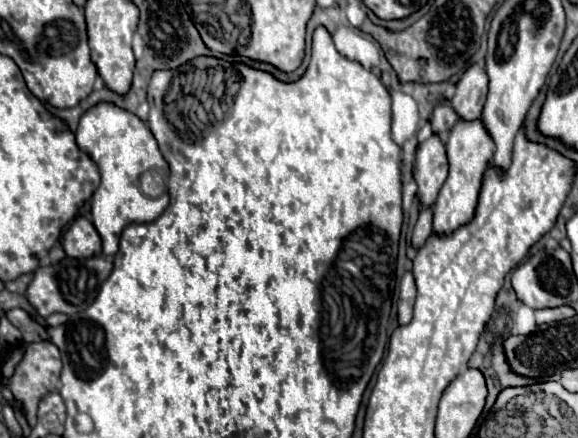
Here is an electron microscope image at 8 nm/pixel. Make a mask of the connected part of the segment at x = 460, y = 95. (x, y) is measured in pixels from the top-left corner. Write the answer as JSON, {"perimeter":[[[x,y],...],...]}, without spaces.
{"perimeter":[[[473,63],[459,79],[451,105],[461,119],[477,119],[483,111],[485,99],[487,99],[487,73],[479,63]]]}

